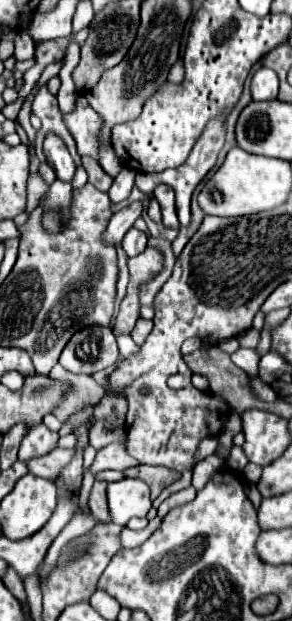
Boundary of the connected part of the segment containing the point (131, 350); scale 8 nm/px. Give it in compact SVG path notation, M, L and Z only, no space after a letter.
M119 335L116 338L120 352L120 361L138 352L139 347L134 343L130 335Z

